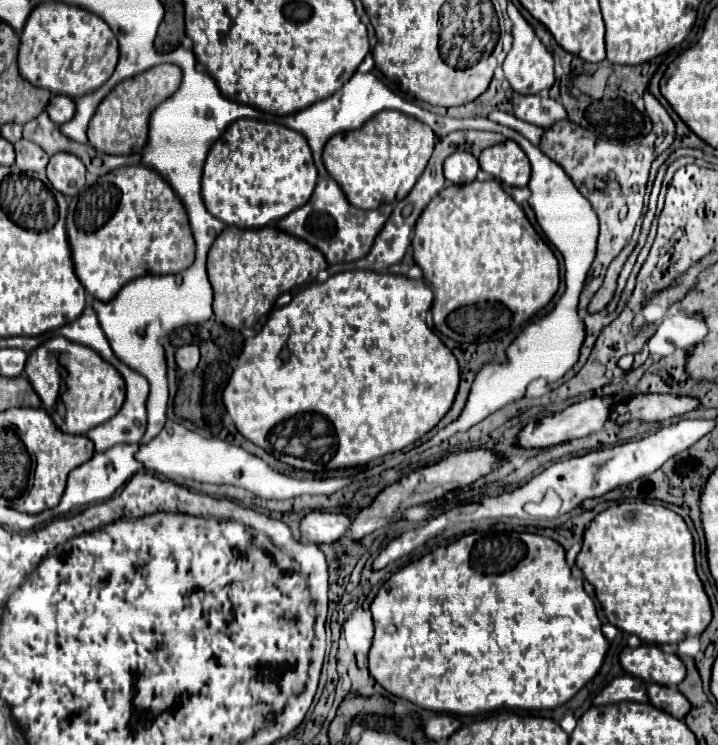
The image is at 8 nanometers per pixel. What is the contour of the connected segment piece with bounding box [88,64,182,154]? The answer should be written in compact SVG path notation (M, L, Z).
M176 64L154 66L130 80L120 82L98 106L88 126L90 144L106 154L134 154L146 146L148 122L152 110L172 96L182 82L182 70Z

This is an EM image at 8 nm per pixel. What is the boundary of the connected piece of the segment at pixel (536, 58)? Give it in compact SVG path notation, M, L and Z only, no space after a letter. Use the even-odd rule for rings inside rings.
M514 4L508 6L508 16L512 20L514 44L502 64L506 80L510 82L514 92L518 92L518 94L538 94L540 90L552 88L552 84L554 84L554 58L552 58L552 54L546 50L546 46L540 42L540 38L534 34L534 30L524 20L524 16L516 10Z

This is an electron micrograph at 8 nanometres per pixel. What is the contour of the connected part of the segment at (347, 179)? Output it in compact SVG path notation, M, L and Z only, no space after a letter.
M380 112L360 130L334 134L324 146L324 166L340 184L348 202L356 208L376 208L400 202L424 172L434 150L434 134L430 126L400 112Z

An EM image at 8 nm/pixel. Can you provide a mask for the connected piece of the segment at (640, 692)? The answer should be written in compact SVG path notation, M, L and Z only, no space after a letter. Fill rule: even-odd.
M620 676L620 678L614 678L614 680L594 698L594 706L624 702L624 700L648 702L646 684L644 684L640 678L634 678L634 676Z

